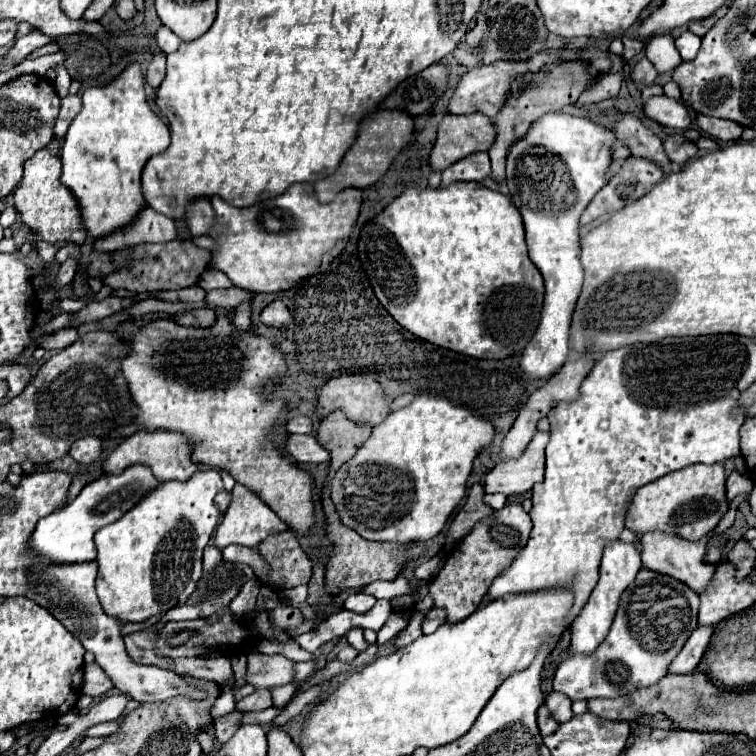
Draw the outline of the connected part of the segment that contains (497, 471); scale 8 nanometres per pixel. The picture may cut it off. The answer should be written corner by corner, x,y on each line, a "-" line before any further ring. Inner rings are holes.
537,431
519,459
505,459
503,463
497,463
485,477
485,491
521,495
535,483
543,481
547,441
549,433

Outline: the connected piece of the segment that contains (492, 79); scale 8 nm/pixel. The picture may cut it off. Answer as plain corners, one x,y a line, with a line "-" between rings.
537,53
537,55
533,55
533,59
519,61
519,63
497,61
497,63
489,63
489,65
477,65
473,69
469,69
465,75
461,75
461,79
457,83
457,89
455,89
455,95
451,97
451,101
447,105
447,113
467,115
467,113
479,111
487,117
493,117
505,101
505,95
507,95
507,89
509,89
509,79
513,75
527,73
527,71
539,71
545,63
551,63
551,61
555,63
555,61
561,61
561,59
553,53

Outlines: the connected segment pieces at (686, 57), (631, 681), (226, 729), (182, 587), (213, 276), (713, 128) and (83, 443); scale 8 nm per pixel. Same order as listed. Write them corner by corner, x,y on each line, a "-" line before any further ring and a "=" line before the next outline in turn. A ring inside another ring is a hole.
683,31
677,39
675,39
675,45
677,45
677,51
681,53
683,61
693,61
697,51
699,51
699,45
701,45
701,39
697,35
693,35
691,31
=
641,569
635,577
635,581
623,591
621,603
617,609
617,615
613,619
613,625
605,637
603,643
593,653
577,653
567,657
555,671
553,689
565,693
569,699
593,699
593,697
621,697
629,695
639,687
647,687
657,683
667,675
667,665
675,659
675,655
683,649
683,643
689,639
693,629
697,627
697,609
699,609
699,595
685,587
685,583
661,575
649,569
-
649,635
657,635
657,641
651,643
653,649
645,647
649,645
=
233,709
231,713
227,713
223,717
217,717
213,721
213,725
215,725
215,739
219,739
221,743
229,741
231,735
241,727
241,719
243,719
243,711
237,711
237,709
=
207,469
193,475
187,481
165,481
149,491
135,507
131,507
119,521
99,529
95,533
97,545
97,595
103,609
121,623
147,621
149,617
169,611
175,605
181,605
195,591
201,577
203,549
207,547
219,519
221,509
215,503
215,495
223,491
223,481
219,471
=
208,268
201,275
198,284
205,291
211,289
227,289
233,286
229,278
223,272
213,268
=
697,115
695,121
705,133
709,133
713,139
719,139
719,141
737,141
741,137
741,131
743,131
741,125
727,121
727,119
=
81,437
77,441
71,443
69,447
69,455
77,461
77,463
93,463
95,459
99,459
101,455
101,439
97,437

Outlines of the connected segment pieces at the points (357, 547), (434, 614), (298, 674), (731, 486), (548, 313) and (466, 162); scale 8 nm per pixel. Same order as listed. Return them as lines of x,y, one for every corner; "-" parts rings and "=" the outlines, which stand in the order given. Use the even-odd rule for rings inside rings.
323,491
323,509
327,513
327,531
331,541
335,543
333,549
333,557
329,561
327,567
327,591
337,595
343,589
359,589
363,585
369,585
377,579
395,579
399,569
403,567
403,563
407,559
415,559
423,553
423,545
421,543
413,543
413,545
397,545
397,543
377,543
377,541
367,541
361,539
361,535
357,535
353,529
347,529
341,525
339,515
329,499
329,493
=
431,609
423,621
423,633
433,633
439,625
445,623
445,611
441,609
=
314,661
299,662
295,669
295,683
303,683
317,670
=
733,469
733,473
727,477
727,497
729,497
729,501
739,493
749,493
751,489
753,489
753,481
745,479
743,473
=
545,113
533,121
523,139
507,155
507,187
525,225
529,257
545,281
545,301
533,339
523,349
521,369
537,381
553,377
569,355
569,323
581,293
583,267
579,261
579,217
597,191
607,183
615,135
587,117
=
475,153
465,159
459,159
457,163
449,165
443,171
443,181
441,185
449,185
453,181
483,181
491,173
491,161
487,153

